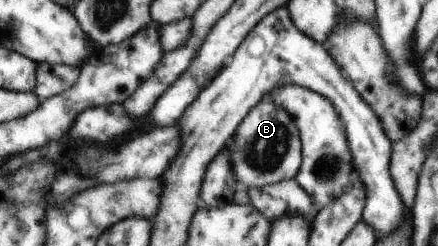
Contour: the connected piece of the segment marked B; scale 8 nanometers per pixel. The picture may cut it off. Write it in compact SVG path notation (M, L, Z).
M263 100L255 105L235 129L229 146L230 163L239 184L262 187L295 179L302 161L301 139L290 114L272 102Z

